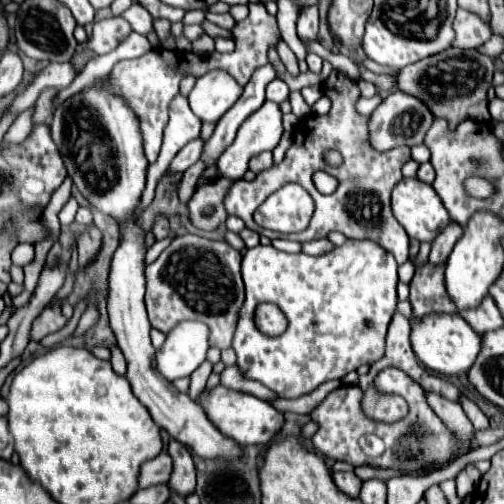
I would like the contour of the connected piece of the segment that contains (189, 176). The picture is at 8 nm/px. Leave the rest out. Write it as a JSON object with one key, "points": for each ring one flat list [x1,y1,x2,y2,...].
{"points":[[198,161,192,169,188,169,188,171,182,175,182,187,180,187,180,191,178,191,178,199,180,199,182,205,186,205,188,195,194,193,194,189,196,189,196,181,198,181,200,175,204,173,204,169,206,169,206,165,204,165,202,161]]}

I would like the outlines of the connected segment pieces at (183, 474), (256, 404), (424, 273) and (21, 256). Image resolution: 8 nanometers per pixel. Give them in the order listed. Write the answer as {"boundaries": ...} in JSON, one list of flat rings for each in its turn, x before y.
{"boundaries":[[[172,439,168,445,168,453,174,459,174,471,170,479,172,491,176,491,176,495,182,495,182,497,192,495,196,489,196,469,194,469,190,451,182,443]],[[216,385,214,389,204,389,198,401,204,407,212,425,216,425,216,429,222,431,222,435,234,439,240,445,266,445,270,439,274,439,274,435,282,429,284,423,284,415,266,401,242,391,228,389,224,385]],[[424,263,416,267,416,273,410,281,410,303,414,317,444,311,456,313,456,305,444,285,444,265]],[[22,243,22,245,16,245,12,249,12,255,10,255,12,263,18,265,18,267,24,267,28,265,32,259,34,259,34,247,28,245,28,243]]]}

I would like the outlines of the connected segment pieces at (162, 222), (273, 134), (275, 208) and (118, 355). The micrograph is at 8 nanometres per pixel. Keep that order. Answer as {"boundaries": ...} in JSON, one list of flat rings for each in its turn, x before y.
{"boundaries":[[[158,217,156,223,154,223,154,227,152,227,152,231,154,231,154,235,156,235,158,241,166,239,170,235,170,223,168,223,168,219,166,217]],[[266,101,242,125,234,143,218,159,218,177,242,179,252,155,272,151,282,135,280,105]],[[284,185,280,191,272,193,254,213,254,221,270,231,278,233,298,233,310,223,314,211,312,197,292,185]],[[117,345,113,346,111,349,111,364,114,371,119,375,125,375,127,371,127,363,123,353,120,351]]]}

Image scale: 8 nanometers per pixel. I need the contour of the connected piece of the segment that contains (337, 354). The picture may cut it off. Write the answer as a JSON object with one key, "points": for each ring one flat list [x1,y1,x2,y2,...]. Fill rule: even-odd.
{"points":[[346,239,342,247,334,247,330,253,324,253,324,255,306,255,306,253,296,253,296,255,290,255,290,253,284,253,284,251,278,251,274,249,272,245,264,247,264,245,258,245,254,249,248,249,244,259,242,259,242,279,244,279,244,285,246,285,246,301,238,313,238,327,236,327,236,333,234,333,234,341,232,341,232,349,236,351,238,355,238,367,240,371,250,377,250,379,256,379,260,381,262,385,266,385,268,389,272,389,274,393,278,393,280,397,286,397,286,399,296,399,296,397,302,397,302,395,308,395,312,393,318,385,322,385,324,381,330,381,330,379,342,379,344,375,348,375,350,371,356,371,360,365,372,365,380,359,380,355,384,355,384,337,386,337,386,329,388,329,388,323,396,311,396,303,398,303,398,297,396,297,396,283,398,283,398,273,396,273,398,265,396,261,392,259,392,255,388,255,388,251,384,251,376,241,372,239],[260,303,274,303,282,313,284,317,288,319,288,325,298,325,298,333,294,331,294,335,300,337,300,349,296,351,296,345,294,349,290,349,290,345,282,345,280,339,282,337,270,337,266,333,262,333,258,327,254,327,254,309,260,305],[308,319,316,319,316,333,310,333,314,329,304,329,306,323,310,323]]}

